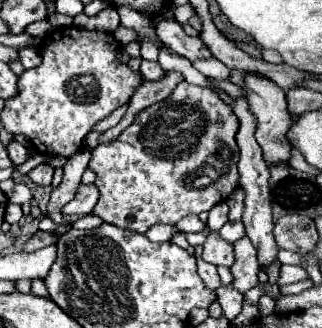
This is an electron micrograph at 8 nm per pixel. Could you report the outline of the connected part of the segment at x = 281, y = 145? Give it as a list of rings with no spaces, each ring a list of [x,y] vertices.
[[[246,76],[246,90],[248,90],[248,100],[250,100],[250,110],[258,118],[258,128],[256,128],[256,140],[262,146],[262,156],[266,164],[288,164],[292,146],[286,140],[286,132],[292,124],[290,114],[286,112],[286,92],[278,88],[276,84],[270,84],[268,80],[262,80],[262,76]]]

